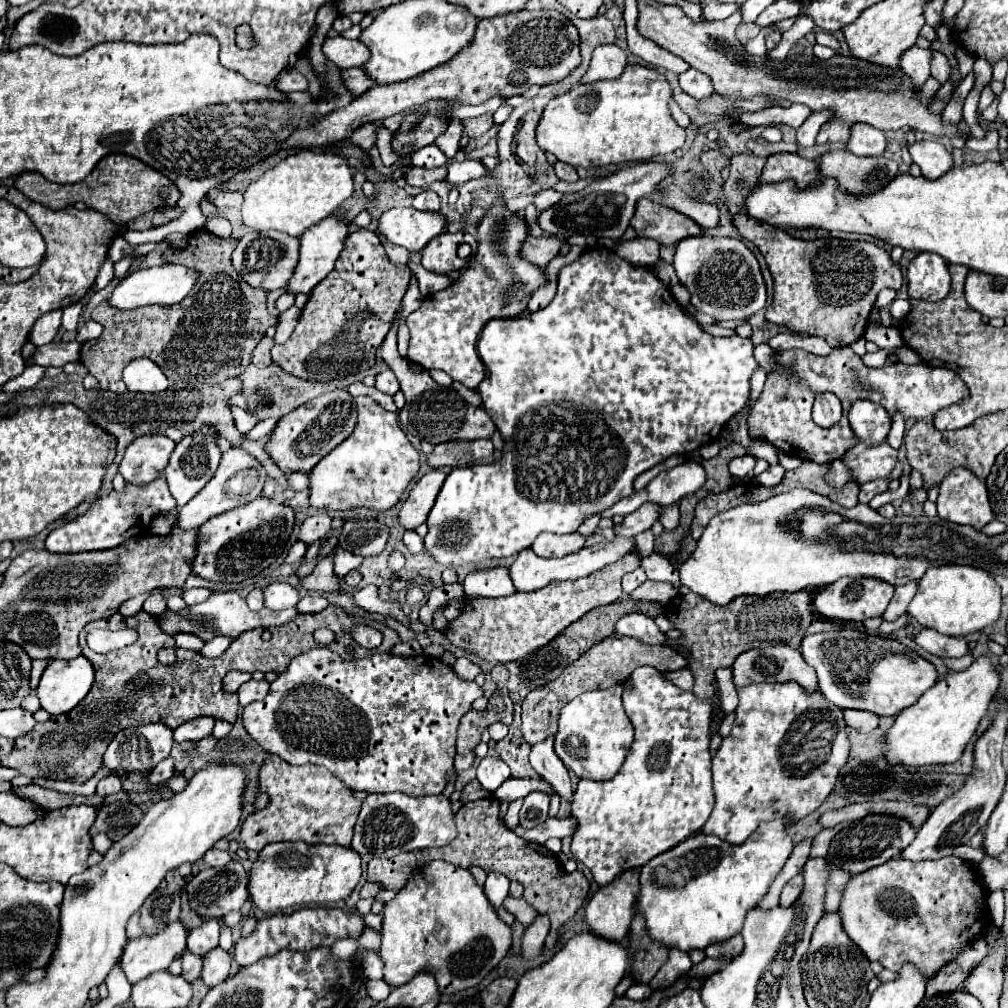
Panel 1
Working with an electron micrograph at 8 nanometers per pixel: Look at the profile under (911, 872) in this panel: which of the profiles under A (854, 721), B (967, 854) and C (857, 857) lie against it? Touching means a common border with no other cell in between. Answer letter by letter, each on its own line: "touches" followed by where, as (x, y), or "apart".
A: apart
B: touches (963, 859)
C: touches (876, 867)

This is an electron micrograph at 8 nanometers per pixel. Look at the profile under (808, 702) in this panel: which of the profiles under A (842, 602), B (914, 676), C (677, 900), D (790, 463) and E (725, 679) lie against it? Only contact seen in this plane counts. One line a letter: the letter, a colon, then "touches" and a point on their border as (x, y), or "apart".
A: apart
B: touches (830, 701)
C: touches (747, 836)
D: apart
E: touches (737, 697)

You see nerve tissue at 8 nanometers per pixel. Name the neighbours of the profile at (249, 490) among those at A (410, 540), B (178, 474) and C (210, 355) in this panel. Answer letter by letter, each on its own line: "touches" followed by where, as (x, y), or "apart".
A: apart
B: touches (204, 485)
C: apart

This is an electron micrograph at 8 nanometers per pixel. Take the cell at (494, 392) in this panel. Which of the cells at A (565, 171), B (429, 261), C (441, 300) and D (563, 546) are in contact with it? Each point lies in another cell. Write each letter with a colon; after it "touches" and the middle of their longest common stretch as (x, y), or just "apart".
A: apart
B: apart
C: touches (479, 338)
D: touches (552, 533)

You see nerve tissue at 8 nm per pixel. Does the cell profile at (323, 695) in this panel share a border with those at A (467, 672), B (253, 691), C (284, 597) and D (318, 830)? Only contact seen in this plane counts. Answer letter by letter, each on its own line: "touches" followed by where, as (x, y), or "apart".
A: touches (460, 675)
B: touches (259, 700)
C: apart
D: touches (316, 764)

